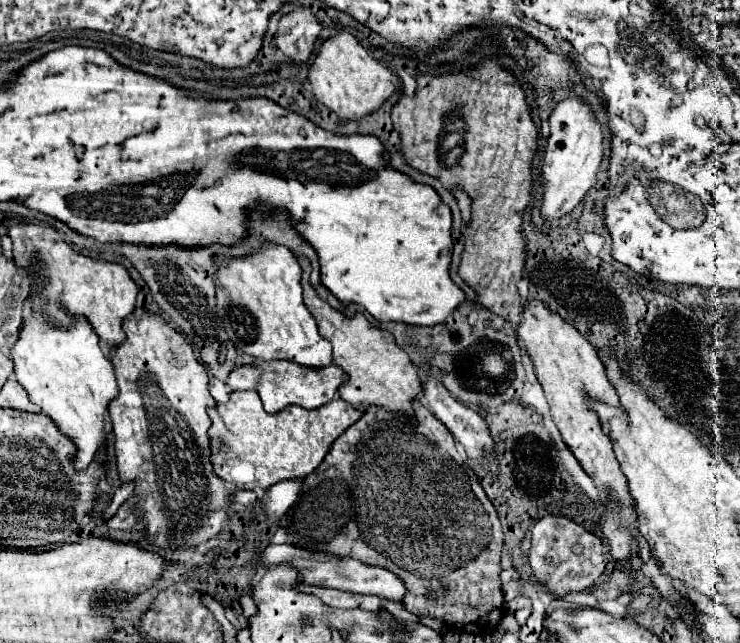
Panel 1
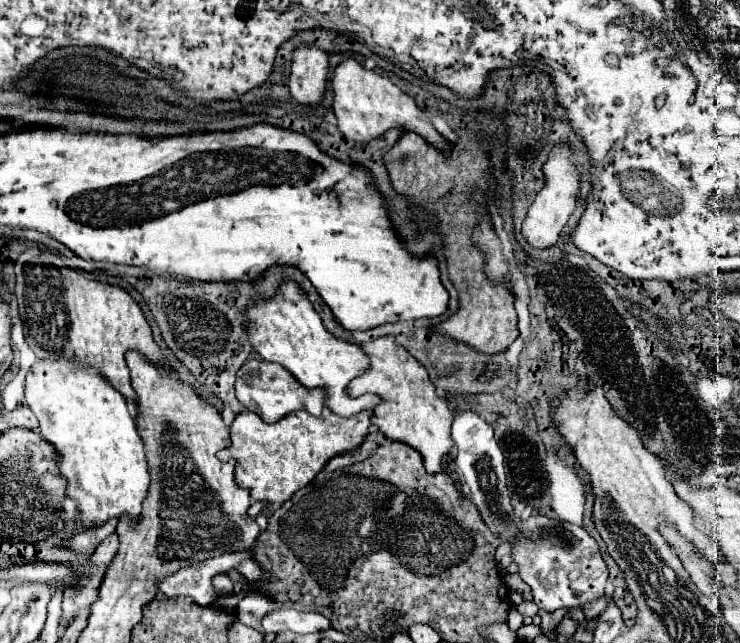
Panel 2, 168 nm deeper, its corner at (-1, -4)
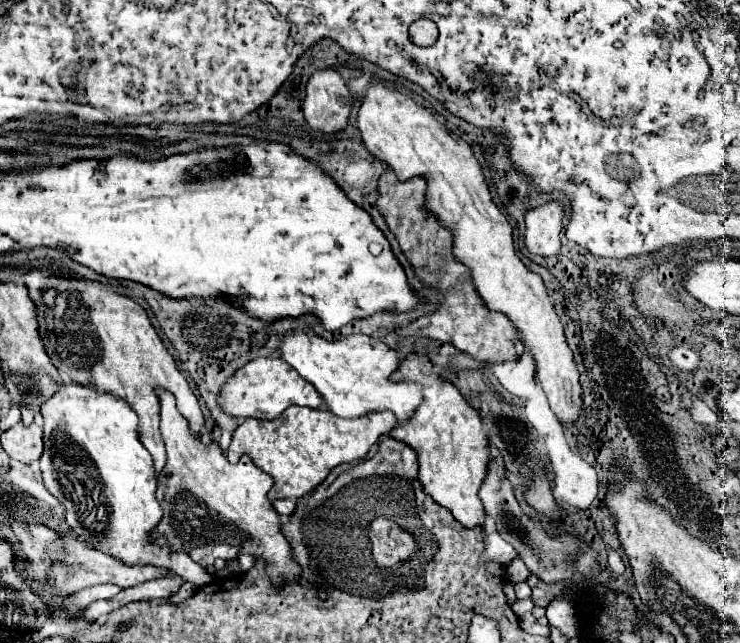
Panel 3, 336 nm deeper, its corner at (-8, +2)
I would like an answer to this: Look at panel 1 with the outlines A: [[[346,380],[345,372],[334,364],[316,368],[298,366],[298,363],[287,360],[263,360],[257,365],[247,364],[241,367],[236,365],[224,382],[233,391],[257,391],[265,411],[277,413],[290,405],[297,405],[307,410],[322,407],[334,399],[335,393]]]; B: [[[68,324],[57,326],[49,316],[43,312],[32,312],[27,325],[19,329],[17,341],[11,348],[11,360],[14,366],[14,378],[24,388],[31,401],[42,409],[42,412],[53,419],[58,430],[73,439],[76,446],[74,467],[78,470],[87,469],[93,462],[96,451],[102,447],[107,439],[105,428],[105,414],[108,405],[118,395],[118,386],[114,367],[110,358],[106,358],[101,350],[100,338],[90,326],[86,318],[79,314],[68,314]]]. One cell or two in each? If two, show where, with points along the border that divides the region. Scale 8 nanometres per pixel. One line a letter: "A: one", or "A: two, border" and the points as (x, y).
A: one
B: one

